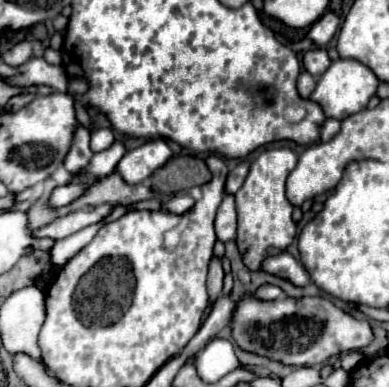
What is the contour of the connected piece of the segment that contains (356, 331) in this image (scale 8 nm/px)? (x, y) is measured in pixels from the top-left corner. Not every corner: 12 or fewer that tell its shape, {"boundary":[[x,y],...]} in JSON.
{"boundary":[[238,300],[242,350],[316,366],[372,328],[330,300]]}

